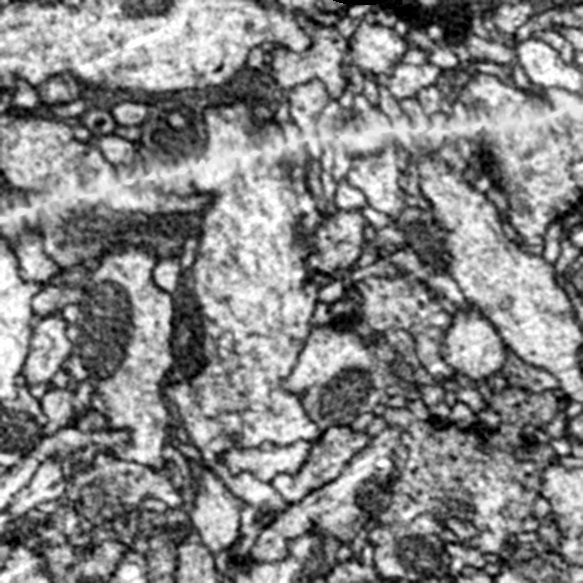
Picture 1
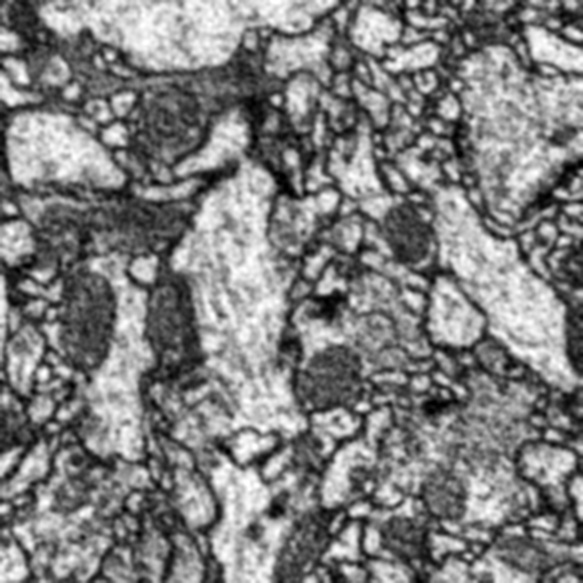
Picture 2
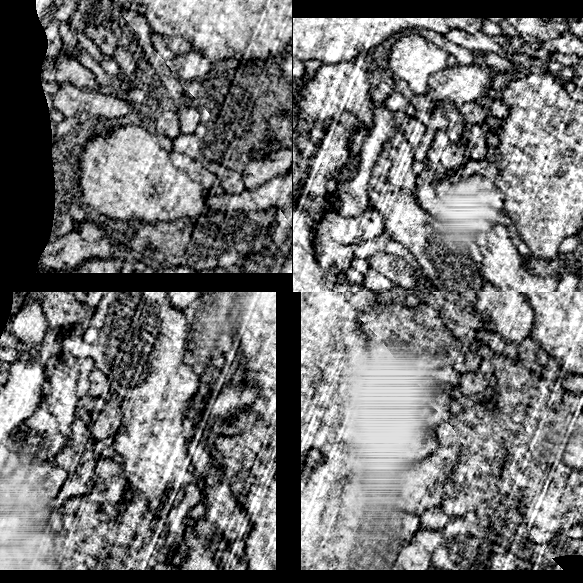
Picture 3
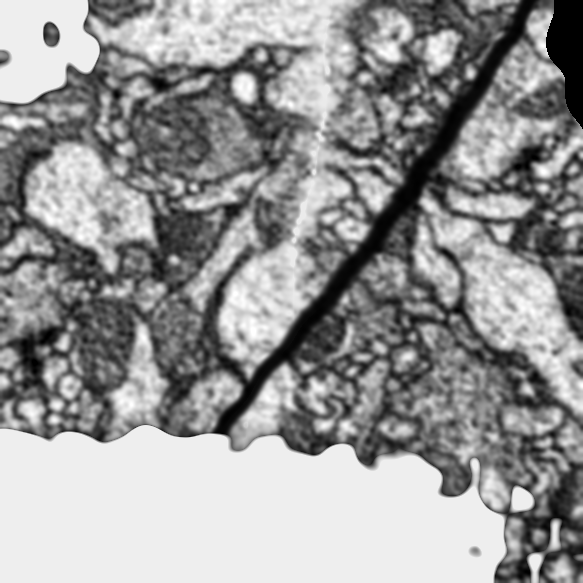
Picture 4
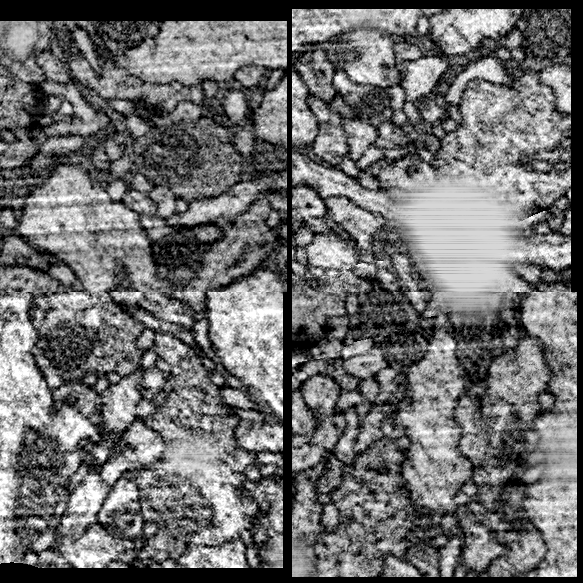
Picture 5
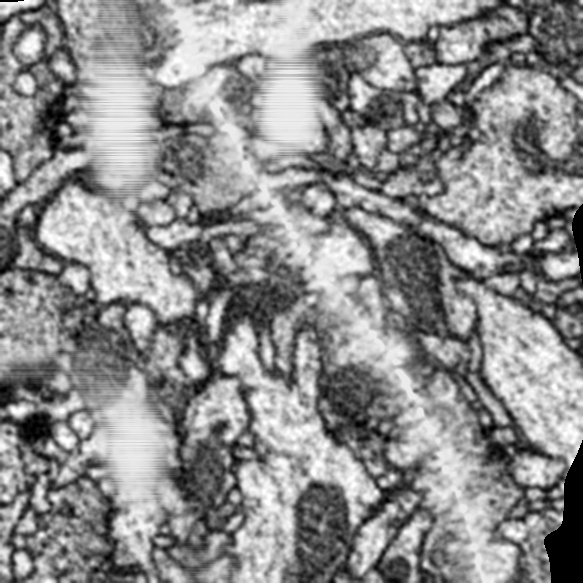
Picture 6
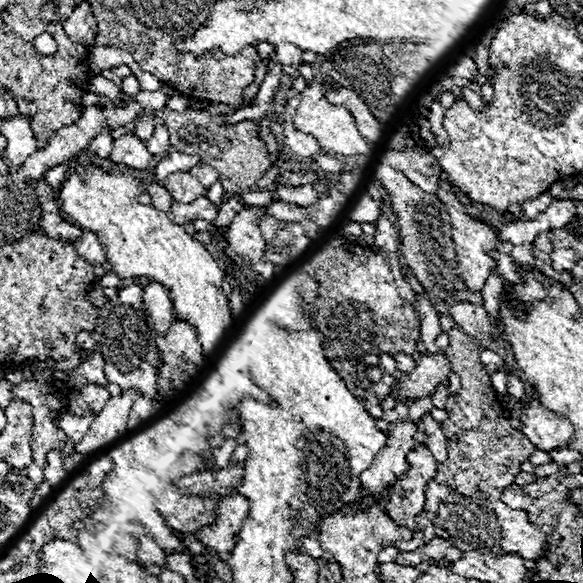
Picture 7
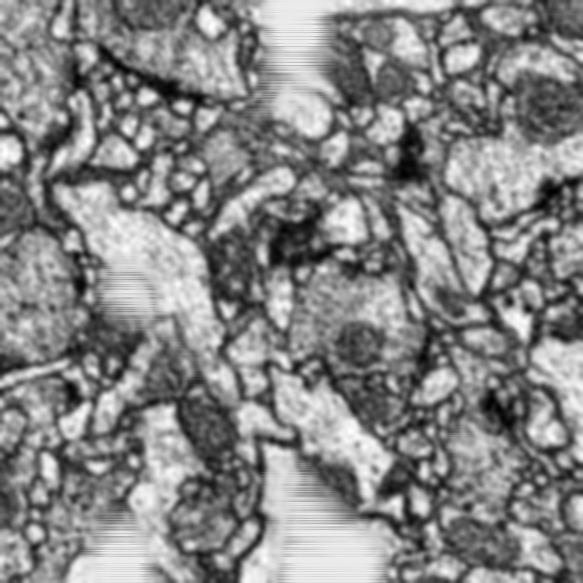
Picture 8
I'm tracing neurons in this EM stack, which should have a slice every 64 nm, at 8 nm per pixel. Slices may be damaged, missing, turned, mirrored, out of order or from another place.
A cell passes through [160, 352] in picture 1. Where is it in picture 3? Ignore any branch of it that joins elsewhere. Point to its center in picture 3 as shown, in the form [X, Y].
[142, 349]

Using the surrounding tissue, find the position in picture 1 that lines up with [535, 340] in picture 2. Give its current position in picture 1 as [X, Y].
[555, 356]

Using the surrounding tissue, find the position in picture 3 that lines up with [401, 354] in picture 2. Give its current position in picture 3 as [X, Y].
[450, 354]

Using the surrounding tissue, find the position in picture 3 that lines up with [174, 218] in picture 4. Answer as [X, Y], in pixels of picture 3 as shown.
[232, 211]

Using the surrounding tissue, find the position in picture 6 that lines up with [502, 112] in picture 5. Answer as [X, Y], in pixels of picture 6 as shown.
[515, 120]

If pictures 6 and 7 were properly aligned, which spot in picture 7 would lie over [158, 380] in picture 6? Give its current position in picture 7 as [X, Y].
[181, 361]

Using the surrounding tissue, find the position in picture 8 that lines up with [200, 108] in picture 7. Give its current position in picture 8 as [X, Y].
[183, 102]

